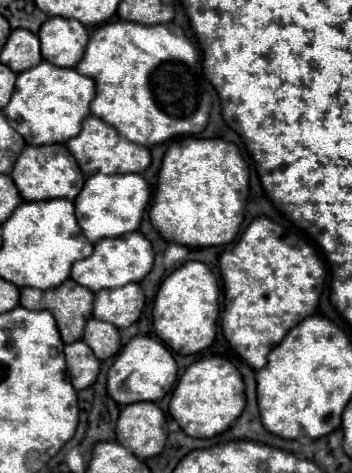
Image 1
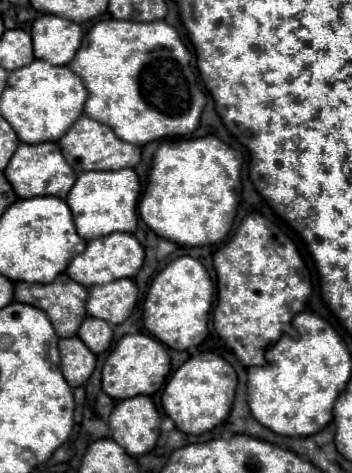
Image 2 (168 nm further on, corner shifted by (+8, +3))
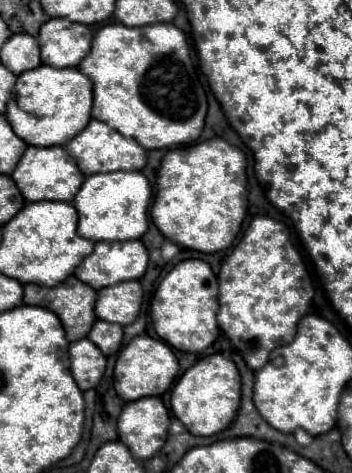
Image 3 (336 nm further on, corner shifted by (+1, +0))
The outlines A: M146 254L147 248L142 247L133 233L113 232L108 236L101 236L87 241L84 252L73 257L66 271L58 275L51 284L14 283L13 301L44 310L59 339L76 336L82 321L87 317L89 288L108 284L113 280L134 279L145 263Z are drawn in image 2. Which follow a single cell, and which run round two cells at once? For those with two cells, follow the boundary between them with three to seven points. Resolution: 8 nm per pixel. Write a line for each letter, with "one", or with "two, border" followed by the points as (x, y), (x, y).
A: two, border (65, 271), (70, 278), (88, 289)

